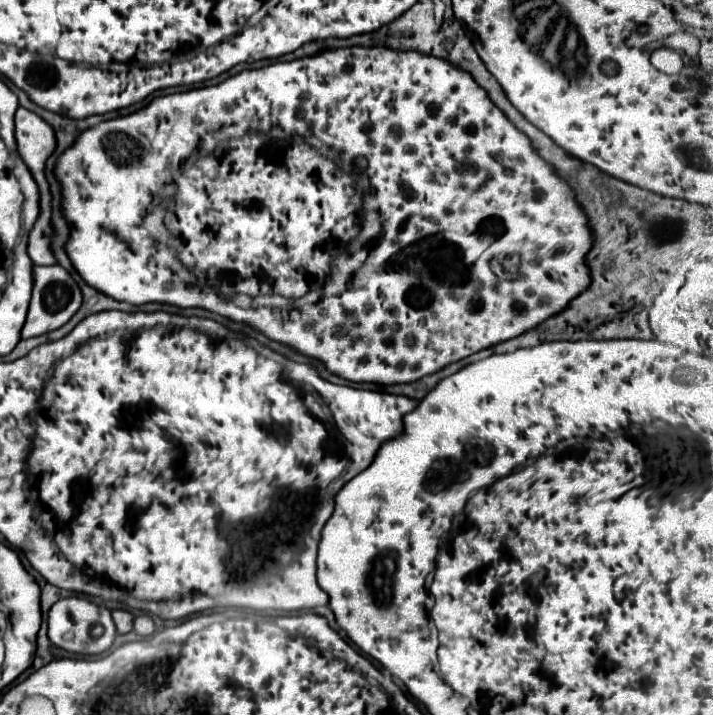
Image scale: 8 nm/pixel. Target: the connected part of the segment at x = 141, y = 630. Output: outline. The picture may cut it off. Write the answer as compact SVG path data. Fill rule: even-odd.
M149 615L135 617L135 633L137 635L149 637L149 635L153 635L153 631L155 631L155 625L153 625L153 619Z

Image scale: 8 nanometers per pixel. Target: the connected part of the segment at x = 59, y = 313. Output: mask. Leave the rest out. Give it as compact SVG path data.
M59 265L35 267L33 269L33 293L31 293L25 325L21 329L21 339L37 337L41 333L51 333L59 329L75 315L79 307L81 307L81 291L65 269L61 269Z

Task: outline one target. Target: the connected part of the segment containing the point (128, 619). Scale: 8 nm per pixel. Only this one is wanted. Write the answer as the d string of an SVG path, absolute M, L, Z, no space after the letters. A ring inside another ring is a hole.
M115 609L113 611L113 621L115 621L117 633L129 633L133 629L133 615L125 609Z

